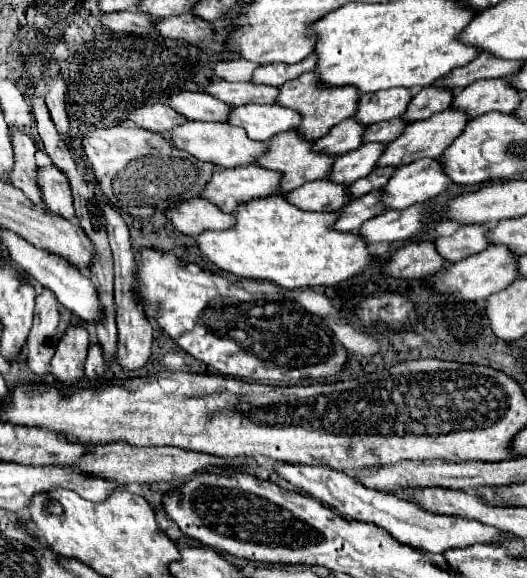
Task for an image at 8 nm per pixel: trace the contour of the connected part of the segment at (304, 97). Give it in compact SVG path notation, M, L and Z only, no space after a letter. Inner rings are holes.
M313 71L303 73L291 81L285 81L277 95L277 103L281 107L289 107L301 115L301 123L295 131L309 141L315 141L317 137L327 135L331 127L335 127L343 119L353 117L355 101L357 101L357 93L353 93L353 87L341 87L337 91L321 91L321 87L313 87Z

